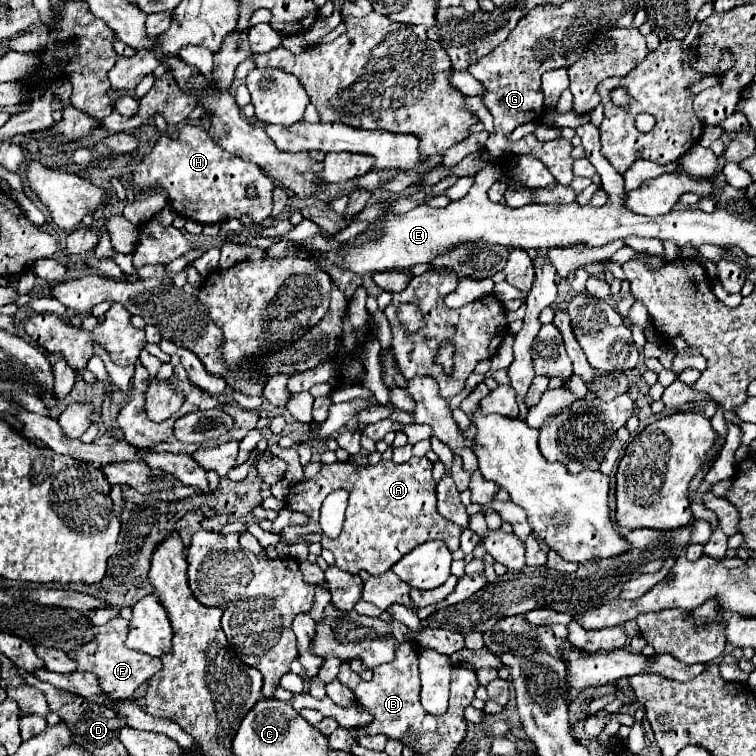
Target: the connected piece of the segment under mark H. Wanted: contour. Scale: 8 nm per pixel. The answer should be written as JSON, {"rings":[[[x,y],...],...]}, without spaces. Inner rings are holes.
{"rings":[[[183,125],[179,139],[169,139],[163,135],[153,147],[151,155],[137,165],[133,183],[137,183],[141,189],[163,189],[169,195],[169,205],[175,213],[201,225],[223,223],[233,217],[239,219],[241,215],[249,215],[253,221],[261,223],[273,209],[273,183],[263,169],[235,157],[233,153],[227,153],[207,135],[203,127],[197,125]],[[251,185],[257,189],[255,199],[247,199],[247,189]]]}

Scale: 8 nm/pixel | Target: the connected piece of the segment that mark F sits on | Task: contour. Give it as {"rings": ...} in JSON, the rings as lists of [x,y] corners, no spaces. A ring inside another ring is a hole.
{"rings":[[[117,617],[117,619],[109,621],[109,623],[103,625],[103,627],[95,627],[97,637],[95,637],[91,643],[87,643],[87,645],[83,645],[83,647],[79,647],[79,649],[75,649],[75,651],[69,653],[69,657],[71,657],[73,661],[77,661],[77,665],[79,665],[77,669],[79,669],[79,671],[95,673],[95,675],[99,677],[101,689],[103,689],[109,697],[121,699],[121,701],[131,699],[131,695],[163,667],[163,665],[161,665],[161,659],[149,657],[149,655],[145,655],[145,653],[127,649],[127,645],[125,645],[127,625],[129,625],[129,623],[127,623],[125,619]]]}

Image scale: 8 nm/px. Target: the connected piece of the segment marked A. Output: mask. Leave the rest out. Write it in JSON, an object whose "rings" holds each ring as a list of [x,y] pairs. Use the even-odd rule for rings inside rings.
{"rings":[[[411,457],[403,465],[393,461],[379,461],[377,465],[357,465],[351,461],[323,465],[315,479],[303,479],[289,489],[287,509],[307,515],[309,521],[303,527],[287,525],[281,533],[289,543],[297,541],[297,537],[303,539],[309,533],[319,533],[323,537],[321,545],[335,555],[335,565],[353,575],[359,575],[361,571],[381,575],[411,549],[431,539],[439,539],[449,551],[457,551],[459,533],[463,529],[437,513],[437,481],[431,471],[433,463],[427,457]],[[337,489],[345,489],[349,493],[349,505],[341,535],[337,539],[329,539],[319,527],[319,509],[325,497]]]}

